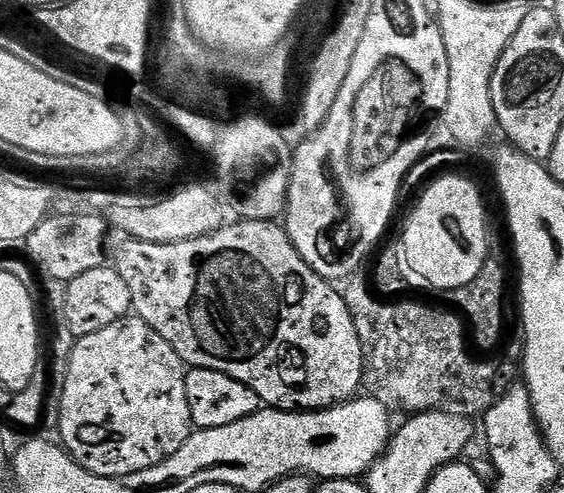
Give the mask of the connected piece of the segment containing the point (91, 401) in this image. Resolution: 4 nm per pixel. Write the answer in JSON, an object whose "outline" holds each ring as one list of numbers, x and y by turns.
{"outline":[[136,317,120,319,115,321,115,325,107,325,107,329,99,329,99,333,91,333,87,337,76,340,67,365,65,383,59,388,61,393,59,426,61,426,62,439,60,442,80,467,99,477,123,477,127,473,139,473,139,469,151,469,151,465,159,465,159,461,171,457,171,453,175,453,175,449,179,449,179,445,183,445,183,441,187,441,187,437,195,430,191,405,187,405,186,370,187,364,181,360,179,353,175,353,175,349,171,349,171,345,167,345,167,341,163,341,163,337,159,337,159,333,151,329,151,325]]}

